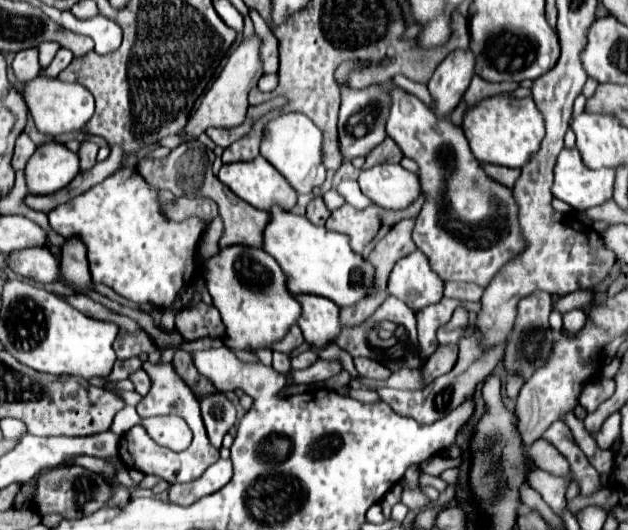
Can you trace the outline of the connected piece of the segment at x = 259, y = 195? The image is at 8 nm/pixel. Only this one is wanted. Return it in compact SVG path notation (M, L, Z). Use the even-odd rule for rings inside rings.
M257 156L251 162L223 164L217 176L233 194L237 194L241 200L249 202L251 206L255 206L259 210L271 210L273 206L279 206L283 210L291 210L297 204L297 194L293 192L293 188L263 156Z

